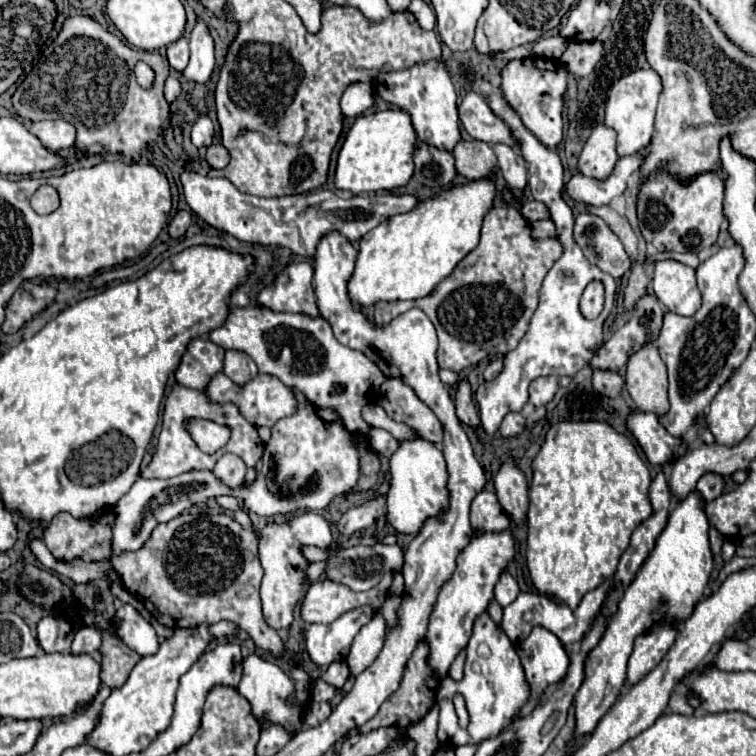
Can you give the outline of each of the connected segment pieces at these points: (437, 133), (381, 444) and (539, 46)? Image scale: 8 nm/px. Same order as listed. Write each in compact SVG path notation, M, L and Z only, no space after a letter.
M428 60L400 72L378 74L378 78L374 80L374 88L386 102L410 112L418 140L422 140L424 144L452 152L452 148L462 140L456 108L456 90L440 60Z
M370 428L368 440L370 440L370 446L374 448L374 452L378 452L380 456L386 456L386 458L390 458L398 448L398 440L390 432L380 430L380 428Z
M544 36L544 38L536 40L536 42L532 42L530 48L538 56L546 56L546 58L558 60L562 56L562 52L566 50L566 40L562 40L560 36Z

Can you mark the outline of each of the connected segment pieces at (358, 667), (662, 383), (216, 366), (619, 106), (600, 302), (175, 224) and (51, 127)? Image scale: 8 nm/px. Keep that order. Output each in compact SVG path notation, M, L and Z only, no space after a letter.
M374 616L370 624L366 624L362 632L358 632L358 636L354 638L354 648L346 658L352 676L358 676L376 660L378 652L382 650L384 636L386 636L386 622L382 620L382 616Z
M646 342L628 360L626 388L638 410L662 416L668 406L668 378L654 342Z
M196 338L190 342L182 362L176 370L178 384L192 390L206 390L210 380L222 372L224 350L208 338Z
M652 68L636 69L614 81L607 92L606 98L606 126L614 128L618 132L618 156L634 154L650 144L650 138L654 134L654 116L658 98L662 92L662 80Z
M600 280L590 282L580 298L580 312L584 318L594 320L602 312L604 306L604 284Z
M178 212L178 214L172 218L170 226L168 226L170 236L172 236L172 238L184 236L184 232L186 232L188 226L190 226L190 222L192 222L192 214L190 214L190 212Z
M42 120L42 122L32 122L28 128L38 140L42 142L44 148L58 152L74 146L76 130L70 122L64 120Z

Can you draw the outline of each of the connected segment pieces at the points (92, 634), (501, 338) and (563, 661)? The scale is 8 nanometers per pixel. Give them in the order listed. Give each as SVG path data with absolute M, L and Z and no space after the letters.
M80 628L72 640L72 654L80 656L80 654L90 654L94 656L98 652L102 644L102 634L96 628Z
M514 206L492 208L482 222L480 242L468 252L454 272L442 280L432 294L408 302L382 302L374 306L374 324L384 326L398 318L408 308L420 308L432 320L438 332L438 366L460 372L482 358L494 354L508 354L518 346L530 318L538 306L538 290L552 268L562 256L564 246L558 238L532 240L530 224Z
M542 626L532 628L530 636L518 646L518 654L532 690L530 700L520 710L520 718L524 718L538 706L544 690L566 676L570 658L558 636Z

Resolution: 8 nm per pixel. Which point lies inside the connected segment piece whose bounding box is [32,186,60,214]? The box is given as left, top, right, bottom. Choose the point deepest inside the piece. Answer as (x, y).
(47, 194)

